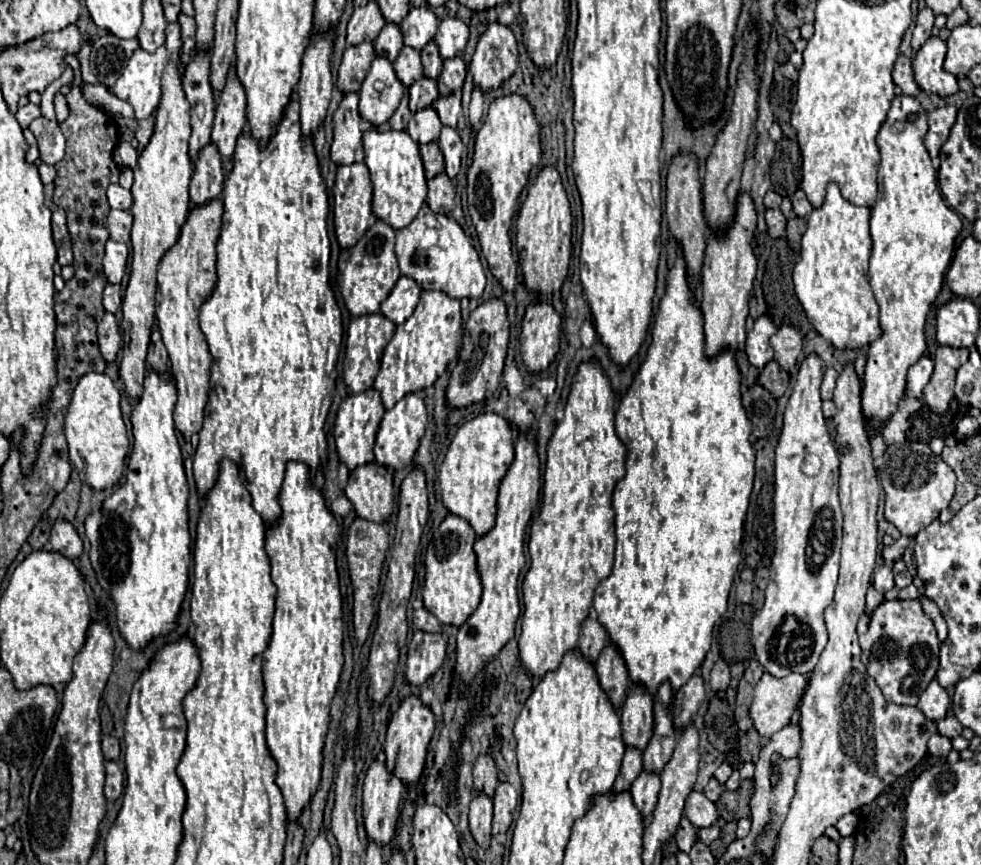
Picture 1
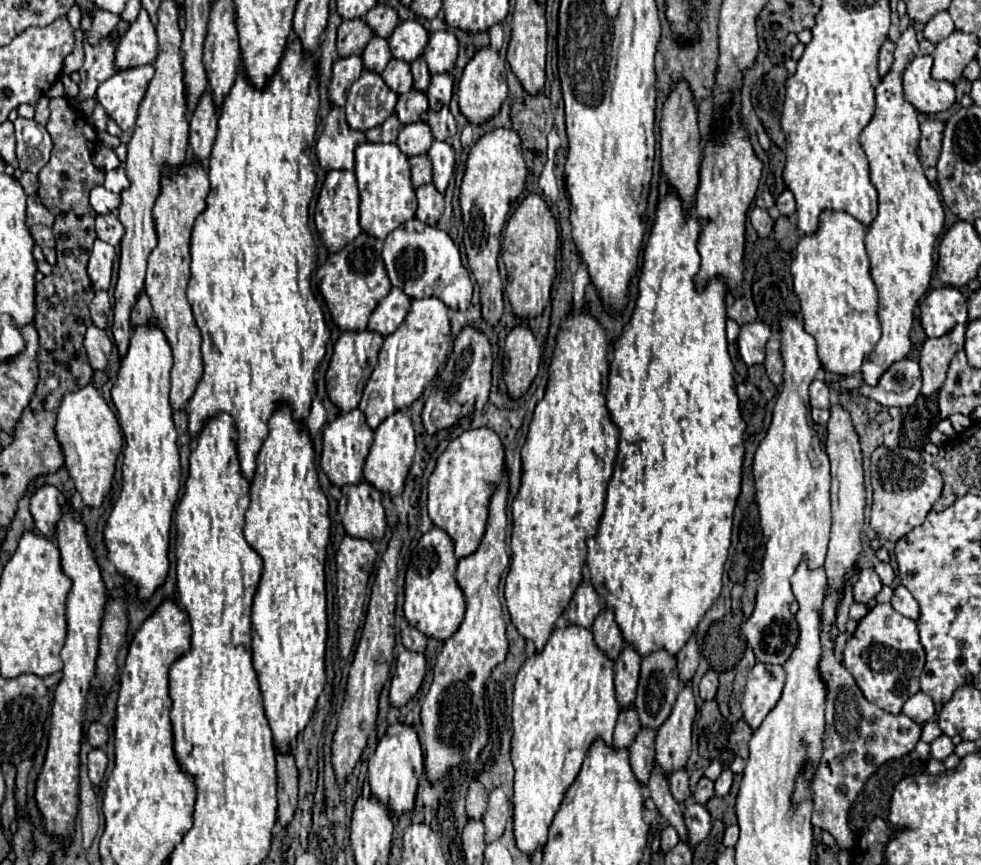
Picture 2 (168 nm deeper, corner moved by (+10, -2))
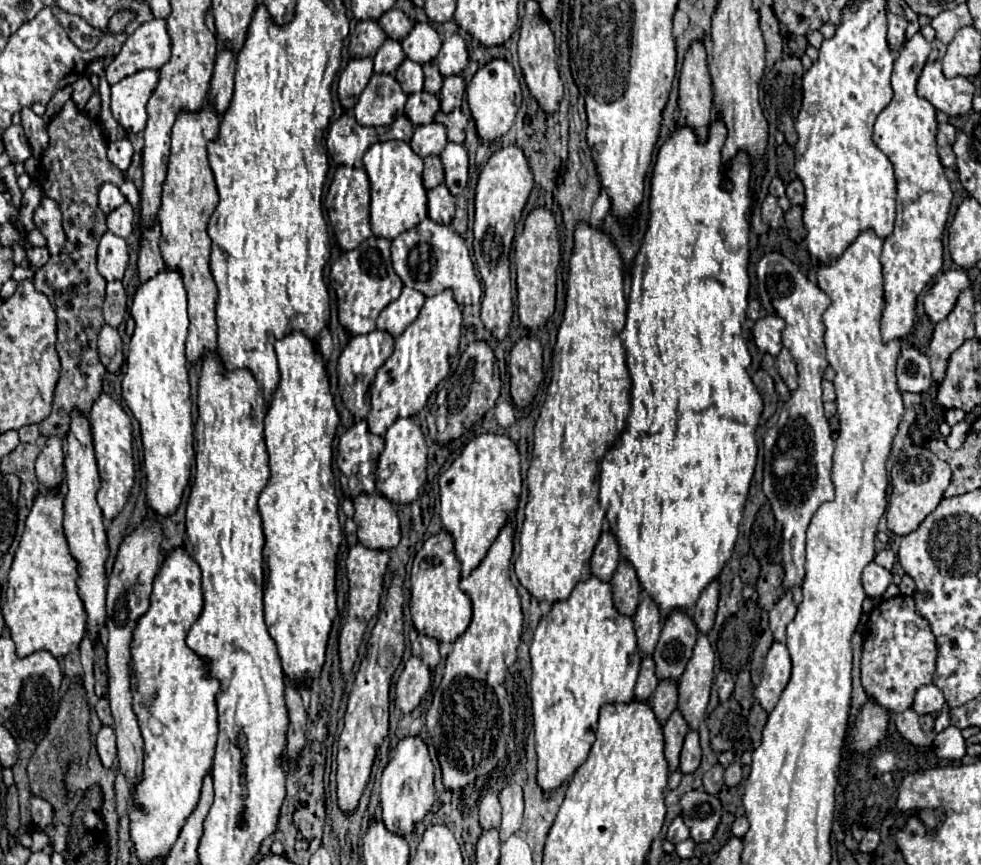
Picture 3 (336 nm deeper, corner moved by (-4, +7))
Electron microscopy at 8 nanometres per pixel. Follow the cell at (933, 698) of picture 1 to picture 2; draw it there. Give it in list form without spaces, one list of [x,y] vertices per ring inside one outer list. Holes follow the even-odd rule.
[[[919,691],[919,693],[915,693],[913,697],[909,697],[905,701],[903,713],[909,719],[913,719],[915,723],[921,725],[921,723],[925,723],[925,721],[929,721],[929,719],[935,717],[935,703],[933,703],[933,699],[929,695],[925,695],[925,693]]]

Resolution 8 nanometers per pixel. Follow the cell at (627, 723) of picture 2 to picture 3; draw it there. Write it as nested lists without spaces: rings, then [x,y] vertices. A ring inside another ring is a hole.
[[[643,656],[637,686],[635,686],[635,696],[641,700],[649,700],[655,692],[655,684],[659,684],[659,678],[655,674],[655,662],[651,656]]]

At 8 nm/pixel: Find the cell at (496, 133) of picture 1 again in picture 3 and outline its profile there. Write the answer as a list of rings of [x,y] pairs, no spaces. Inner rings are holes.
[[[507,146],[495,152],[479,176],[475,190],[475,224],[473,224],[473,250],[477,270],[483,280],[481,322],[491,336],[501,342],[509,334],[513,318],[511,278],[509,278],[509,250],[515,236],[515,224],[521,218],[529,192],[533,188],[533,174],[525,154],[517,146]]]

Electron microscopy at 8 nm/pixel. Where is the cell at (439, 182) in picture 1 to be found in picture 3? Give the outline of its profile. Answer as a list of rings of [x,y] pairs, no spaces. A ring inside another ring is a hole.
[[[445,184],[427,192],[427,214],[437,224],[451,224],[455,216],[455,196]]]

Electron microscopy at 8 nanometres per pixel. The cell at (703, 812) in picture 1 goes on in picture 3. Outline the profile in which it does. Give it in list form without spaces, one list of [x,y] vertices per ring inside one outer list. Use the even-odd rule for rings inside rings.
[[[697,730],[687,732],[679,760],[681,760],[679,770],[683,774],[691,774],[697,770],[697,766],[701,762],[701,746],[699,746],[699,732]]]

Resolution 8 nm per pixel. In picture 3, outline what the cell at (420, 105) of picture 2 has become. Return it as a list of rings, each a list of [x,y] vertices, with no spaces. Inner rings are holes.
[[[417,92],[411,94],[407,104],[405,104],[405,116],[415,124],[431,124],[435,114],[439,112],[439,100],[435,94],[429,92]]]

